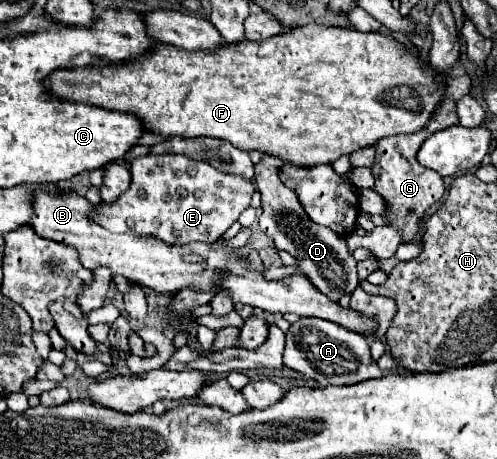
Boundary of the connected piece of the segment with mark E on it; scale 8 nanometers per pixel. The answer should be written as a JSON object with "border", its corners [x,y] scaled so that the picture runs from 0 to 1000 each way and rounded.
{"border":[[[294,336],[262,349],[262,410],[241,423],[241,431],[225,444],[201,440],[185,449],[177,475],[185,484],[225,501],[233,510],[274,510],[274,514],[306,514],[322,519],[338,532],[378,532],[378,527],[435,527],[447,510],[479,479],[479,471],[503,449],[503,431],[511,423],[511,397],[491,392],[491,383],[451,379],[427,366],[419,353],[370,344],[366,336]]]}

